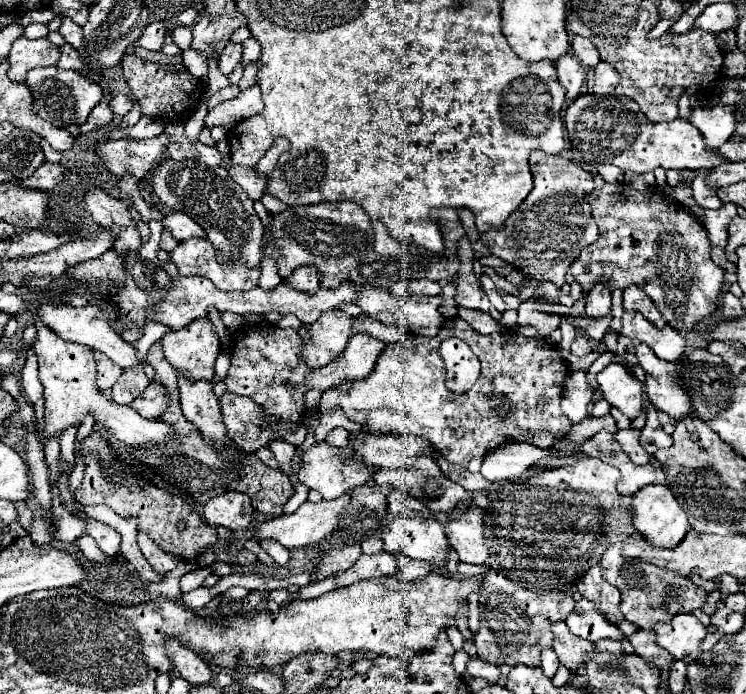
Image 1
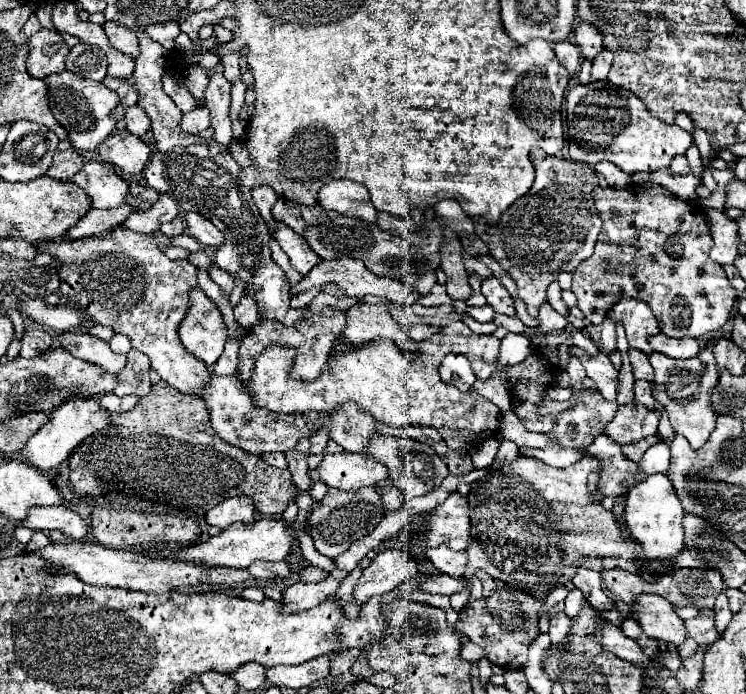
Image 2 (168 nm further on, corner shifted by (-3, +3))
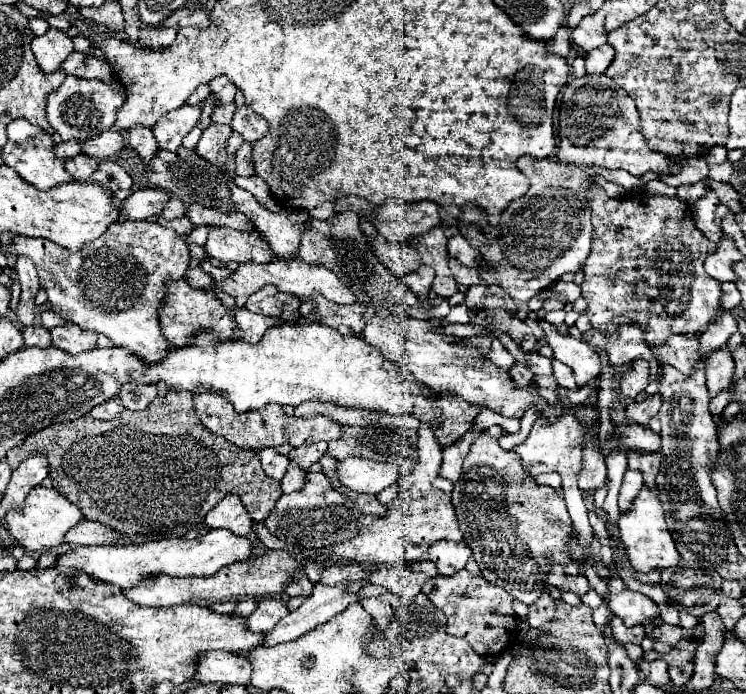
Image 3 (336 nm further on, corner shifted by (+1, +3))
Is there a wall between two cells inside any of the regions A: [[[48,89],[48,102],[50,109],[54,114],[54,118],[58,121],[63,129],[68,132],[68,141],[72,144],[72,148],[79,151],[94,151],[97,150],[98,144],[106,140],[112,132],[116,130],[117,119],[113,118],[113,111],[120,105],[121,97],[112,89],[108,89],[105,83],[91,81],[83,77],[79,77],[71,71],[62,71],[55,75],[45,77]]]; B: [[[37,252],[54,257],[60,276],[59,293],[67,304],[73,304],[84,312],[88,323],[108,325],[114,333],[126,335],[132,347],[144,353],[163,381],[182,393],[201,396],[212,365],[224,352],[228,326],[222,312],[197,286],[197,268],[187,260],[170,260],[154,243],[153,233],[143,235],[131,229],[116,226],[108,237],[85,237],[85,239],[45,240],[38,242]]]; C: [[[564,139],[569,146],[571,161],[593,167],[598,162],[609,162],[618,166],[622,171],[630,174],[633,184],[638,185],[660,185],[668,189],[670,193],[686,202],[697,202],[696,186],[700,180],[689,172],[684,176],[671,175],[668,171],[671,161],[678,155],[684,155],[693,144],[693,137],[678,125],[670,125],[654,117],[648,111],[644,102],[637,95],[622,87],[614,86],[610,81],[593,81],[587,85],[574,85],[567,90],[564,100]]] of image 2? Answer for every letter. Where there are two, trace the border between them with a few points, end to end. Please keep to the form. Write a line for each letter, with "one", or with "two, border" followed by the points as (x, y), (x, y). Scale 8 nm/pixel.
A: one
B: two, border (196, 286), (189, 291), (188, 306), (177, 326), (177, 337), (190, 353), (209, 368)
C: two, border (667, 169), (665, 167), (650, 172), (638, 171), (631, 176)

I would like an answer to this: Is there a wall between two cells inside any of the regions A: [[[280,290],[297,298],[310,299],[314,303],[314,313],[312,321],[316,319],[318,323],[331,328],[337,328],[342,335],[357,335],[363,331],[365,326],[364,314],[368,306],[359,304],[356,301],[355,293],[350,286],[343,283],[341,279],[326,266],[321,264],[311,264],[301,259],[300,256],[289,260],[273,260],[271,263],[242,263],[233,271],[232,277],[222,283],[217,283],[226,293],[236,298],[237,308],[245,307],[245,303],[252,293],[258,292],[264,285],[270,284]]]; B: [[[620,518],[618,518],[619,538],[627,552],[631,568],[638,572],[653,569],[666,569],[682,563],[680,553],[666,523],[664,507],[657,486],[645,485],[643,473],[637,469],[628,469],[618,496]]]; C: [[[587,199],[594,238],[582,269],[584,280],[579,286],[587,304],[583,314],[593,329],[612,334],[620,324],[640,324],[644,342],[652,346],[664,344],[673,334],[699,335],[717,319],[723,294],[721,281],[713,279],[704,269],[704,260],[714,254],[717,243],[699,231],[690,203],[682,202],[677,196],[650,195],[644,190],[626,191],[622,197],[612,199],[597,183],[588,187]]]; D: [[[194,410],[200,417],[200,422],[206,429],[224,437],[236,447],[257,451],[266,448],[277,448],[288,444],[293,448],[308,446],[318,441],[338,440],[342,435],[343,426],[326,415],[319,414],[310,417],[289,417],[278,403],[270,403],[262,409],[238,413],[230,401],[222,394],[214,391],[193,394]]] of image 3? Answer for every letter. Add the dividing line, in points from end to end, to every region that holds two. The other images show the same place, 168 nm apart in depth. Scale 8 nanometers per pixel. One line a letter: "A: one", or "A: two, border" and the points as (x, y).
A: two, border (310, 298), (317, 291), (333, 302), (340, 304), (355, 302)
B: two, border (643, 483), (629, 506), (621, 512)
C: one
D: one

